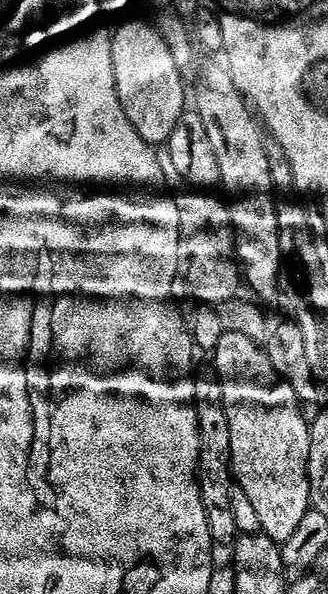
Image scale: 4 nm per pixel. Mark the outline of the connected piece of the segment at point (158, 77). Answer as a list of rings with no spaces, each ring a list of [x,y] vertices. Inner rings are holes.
[[[151,21],[124,22],[117,30],[111,31],[111,36],[110,60],[114,60],[114,84],[118,92],[118,100],[122,104],[122,112],[126,112],[126,120],[134,124],[134,132],[138,132],[142,140],[149,142],[153,148],[159,147],[167,143],[170,132],[174,132],[174,124],[178,124],[178,120],[185,112],[185,75],[178,72],[178,64],[174,64],[174,56],[170,56],[170,48],[166,48],[166,40],[162,40],[162,36]]]

